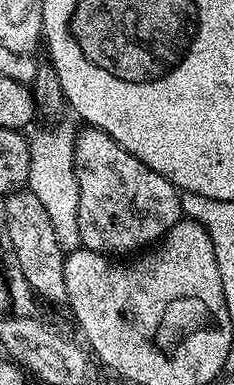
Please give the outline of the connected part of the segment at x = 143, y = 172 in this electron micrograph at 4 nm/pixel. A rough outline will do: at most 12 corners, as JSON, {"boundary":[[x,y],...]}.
{"boundary":[[81,127],[78,234],[91,252],[147,249],[181,193],[110,134]]}

